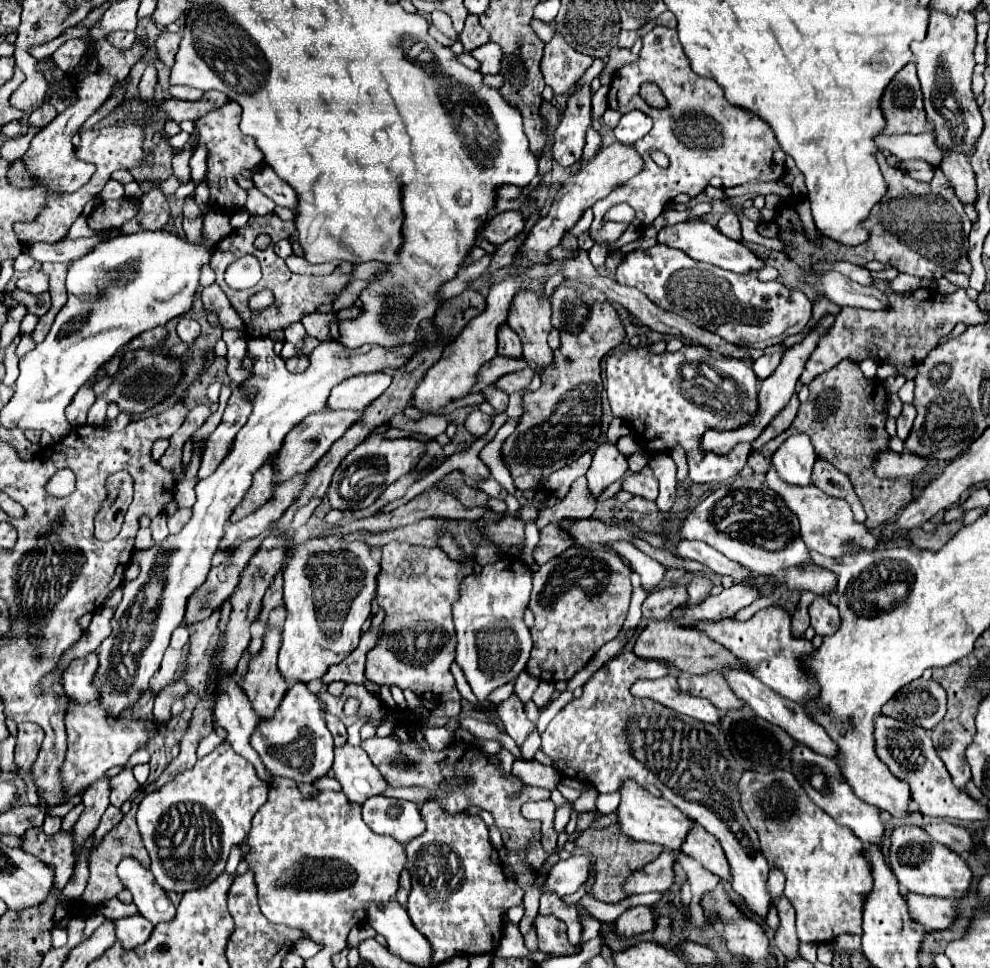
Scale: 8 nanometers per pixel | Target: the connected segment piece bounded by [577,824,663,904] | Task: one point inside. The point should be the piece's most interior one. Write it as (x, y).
(617, 856)

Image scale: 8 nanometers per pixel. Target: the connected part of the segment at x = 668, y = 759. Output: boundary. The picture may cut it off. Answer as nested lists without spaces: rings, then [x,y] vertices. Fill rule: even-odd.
[[[631,650],[619,652],[595,672],[583,686],[583,694],[563,706],[549,722],[541,734],[543,752],[553,758],[561,774],[593,784],[599,792],[615,792],[625,780],[635,780],[641,786],[657,786],[663,798],[673,802],[683,814],[689,814],[689,818],[721,842],[731,864],[733,892],[739,894],[751,914],[765,920],[771,906],[771,894],[765,886],[769,864],[759,848],[757,832],[749,826],[741,810],[737,788],[741,770],[723,730],[681,716],[655,700],[629,694],[639,678],[663,678],[667,674],[669,668],[663,660],[645,660]]]

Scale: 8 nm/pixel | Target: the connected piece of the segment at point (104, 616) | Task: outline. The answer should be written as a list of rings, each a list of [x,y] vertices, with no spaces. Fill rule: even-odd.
[[[101,606],[101,608],[95,610],[93,620],[91,620],[89,628],[83,632],[79,644],[69,654],[65,654],[63,666],[69,666],[69,662],[75,660],[75,658],[83,658],[83,656],[95,652],[95,648],[111,634],[113,612],[115,612],[115,608],[105,608],[105,606]]]

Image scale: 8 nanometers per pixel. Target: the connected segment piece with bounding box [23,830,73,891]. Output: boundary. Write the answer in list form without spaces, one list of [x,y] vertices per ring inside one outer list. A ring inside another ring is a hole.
[[[29,830],[29,834],[25,834],[23,848],[27,846],[29,852],[33,852],[37,858],[43,858],[43,862],[49,862],[49,866],[55,868],[54,887],[62,891],[73,874],[71,832],[59,832],[53,838],[49,838],[41,830]]]

